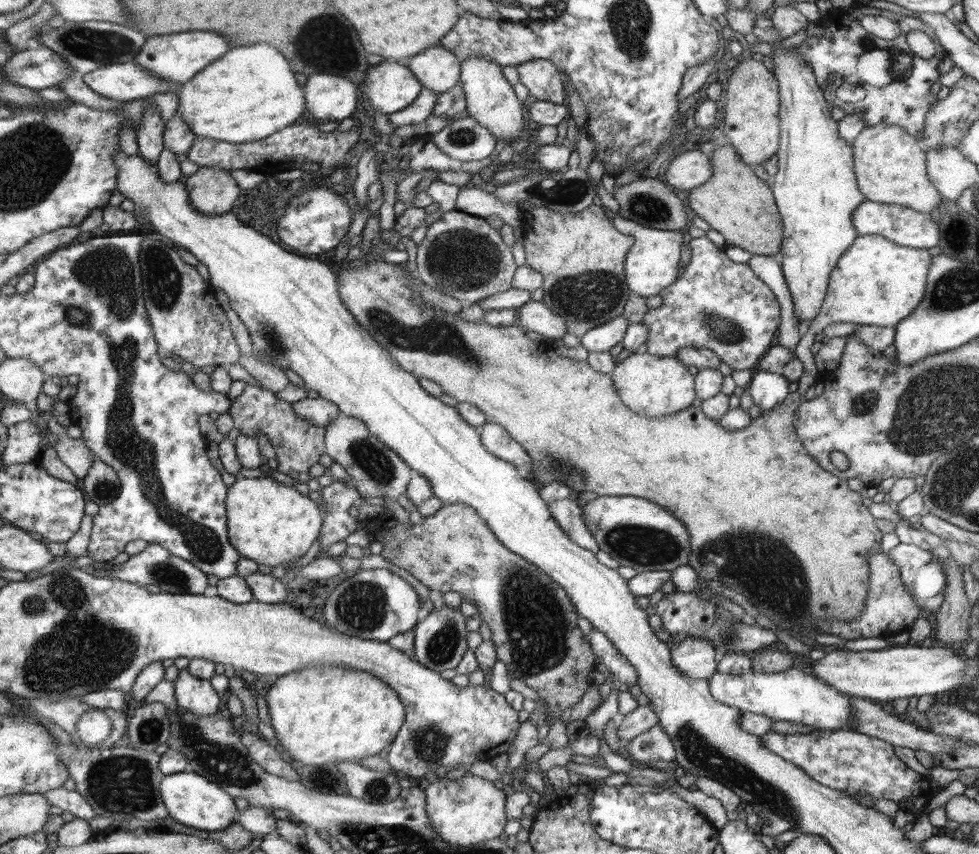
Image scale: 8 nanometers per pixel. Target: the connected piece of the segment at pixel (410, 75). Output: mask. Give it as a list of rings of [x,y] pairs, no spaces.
[[[392,60],[368,68],[363,81],[358,84],[360,103],[366,100],[372,104],[372,109],[368,110],[380,110],[384,115],[410,106],[422,90],[423,85],[406,63]]]

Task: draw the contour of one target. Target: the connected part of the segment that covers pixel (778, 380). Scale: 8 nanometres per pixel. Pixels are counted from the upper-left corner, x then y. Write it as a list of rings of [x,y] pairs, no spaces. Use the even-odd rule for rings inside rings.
[[[759,371],[751,376],[748,392],[752,396],[753,404],[762,408],[763,412],[770,411],[774,407],[786,401],[790,381],[787,377],[774,372]]]

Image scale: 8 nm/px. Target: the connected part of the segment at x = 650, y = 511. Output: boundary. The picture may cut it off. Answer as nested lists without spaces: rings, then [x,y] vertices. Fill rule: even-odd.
[[[604,496],[582,503],[582,518],[588,531],[594,535],[599,550],[610,553],[620,566],[628,566],[637,572],[650,570],[667,570],[671,572],[676,567],[686,565],[691,554],[691,534],[684,527],[684,522],[678,520],[668,510],[634,496]]]

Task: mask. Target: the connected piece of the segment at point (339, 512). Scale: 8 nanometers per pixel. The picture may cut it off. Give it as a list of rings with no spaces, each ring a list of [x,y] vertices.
[[[334,480],[333,484],[328,485],[322,489],[319,493],[322,497],[324,513],[324,528],[323,532],[320,532],[320,550],[326,551],[332,544],[343,542],[346,537],[354,533],[359,528],[359,520],[356,517],[350,516],[348,509],[357,503],[362,496],[352,486],[350,482],[346,480],[337,481]]]

